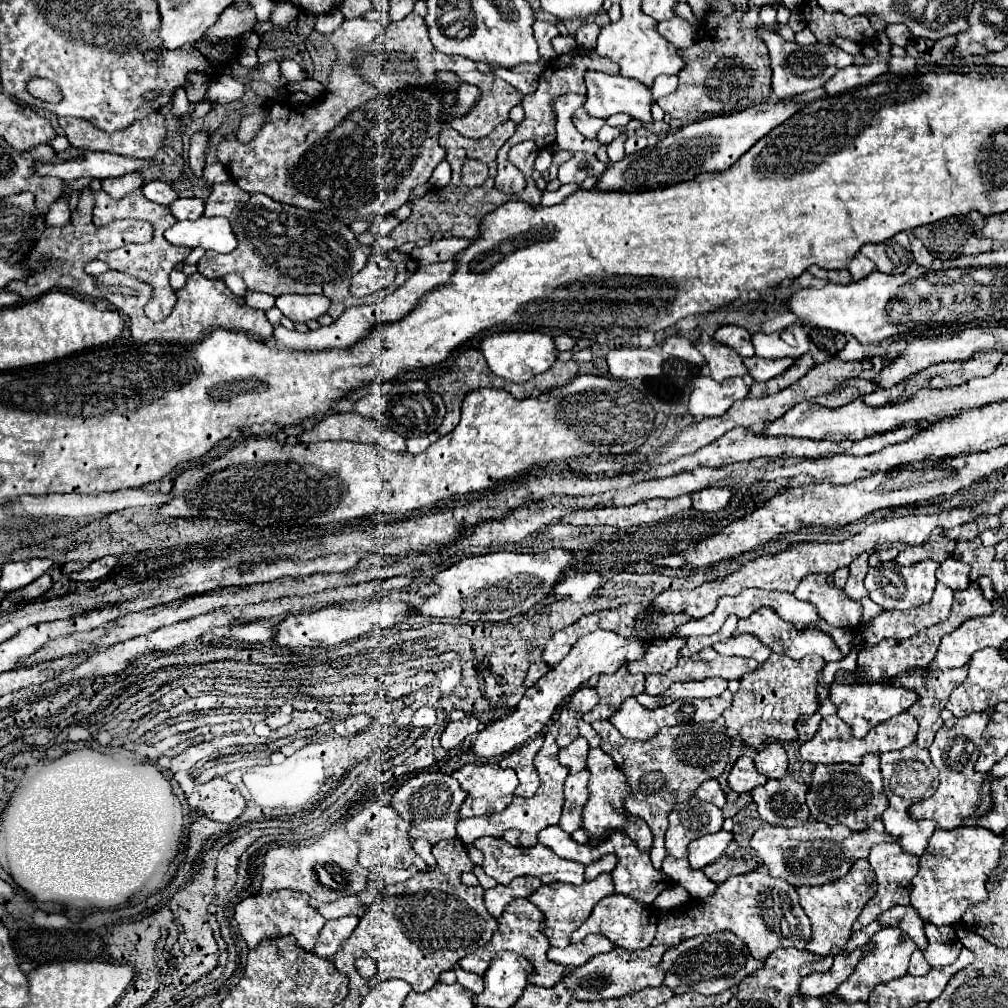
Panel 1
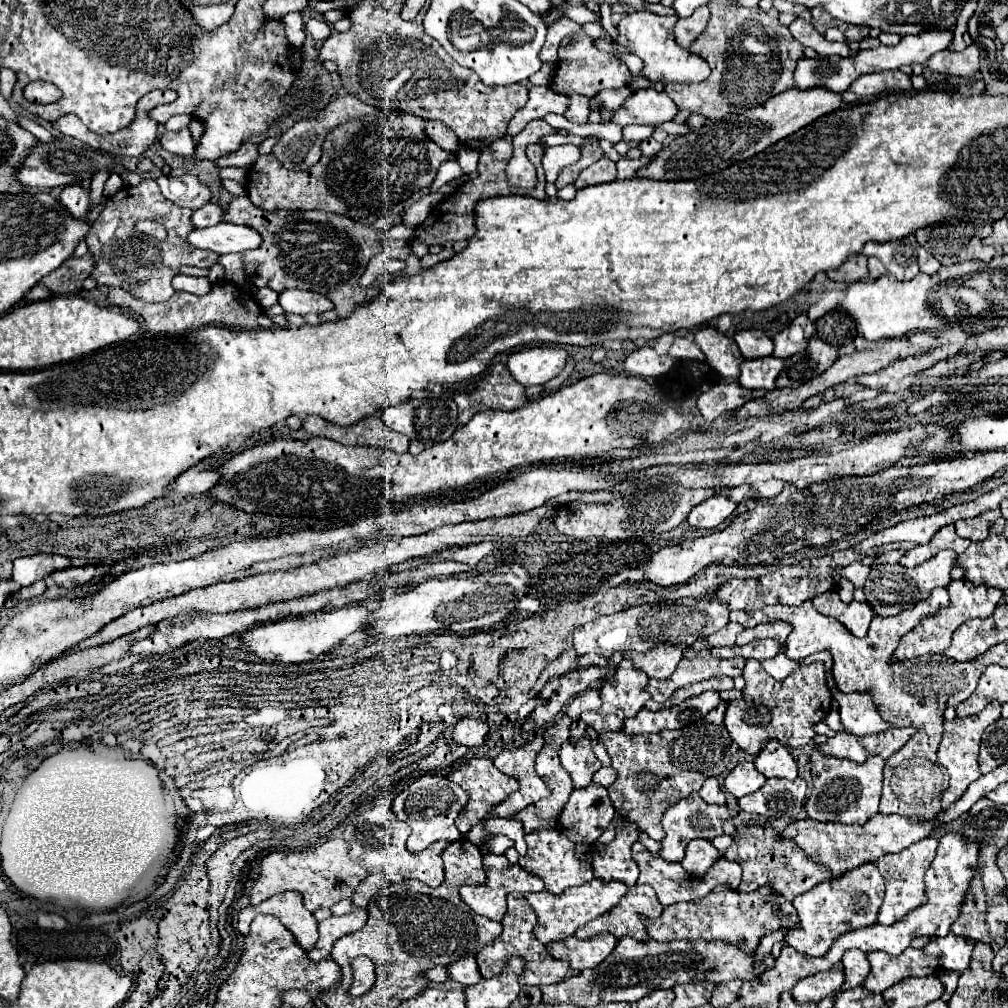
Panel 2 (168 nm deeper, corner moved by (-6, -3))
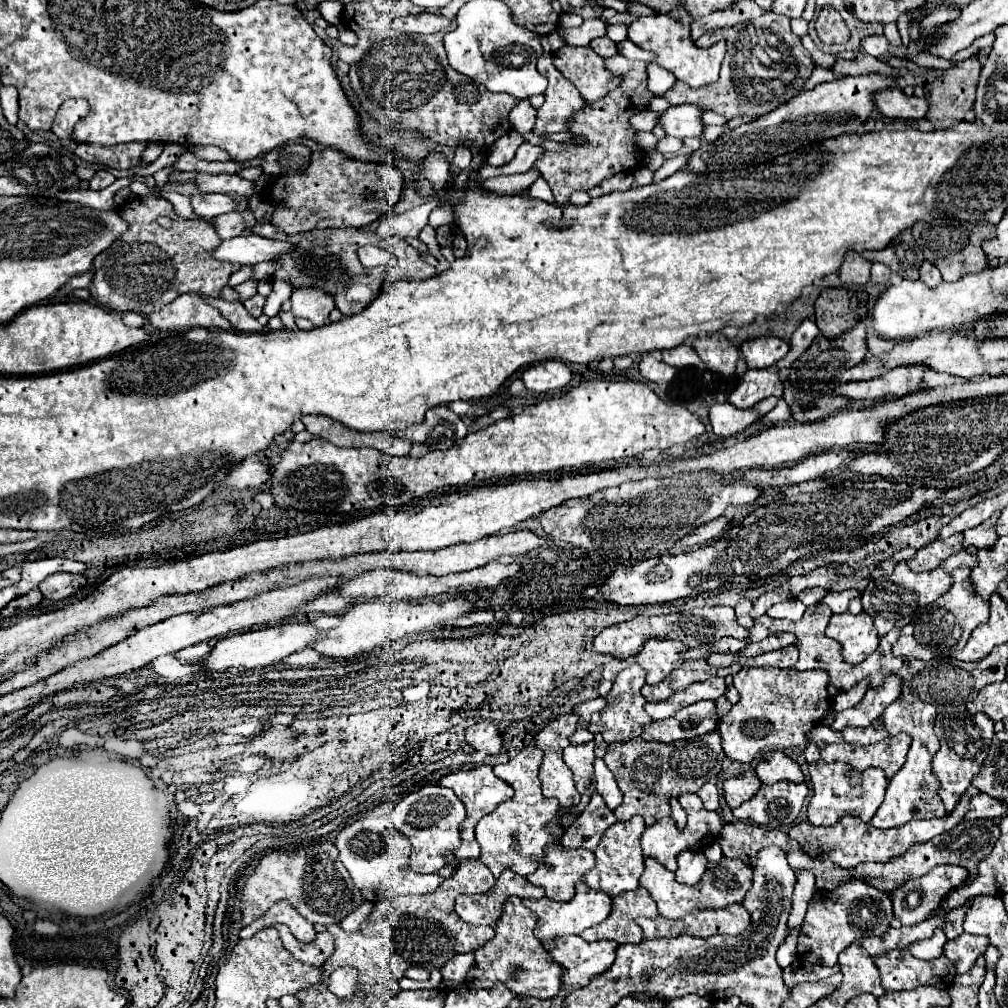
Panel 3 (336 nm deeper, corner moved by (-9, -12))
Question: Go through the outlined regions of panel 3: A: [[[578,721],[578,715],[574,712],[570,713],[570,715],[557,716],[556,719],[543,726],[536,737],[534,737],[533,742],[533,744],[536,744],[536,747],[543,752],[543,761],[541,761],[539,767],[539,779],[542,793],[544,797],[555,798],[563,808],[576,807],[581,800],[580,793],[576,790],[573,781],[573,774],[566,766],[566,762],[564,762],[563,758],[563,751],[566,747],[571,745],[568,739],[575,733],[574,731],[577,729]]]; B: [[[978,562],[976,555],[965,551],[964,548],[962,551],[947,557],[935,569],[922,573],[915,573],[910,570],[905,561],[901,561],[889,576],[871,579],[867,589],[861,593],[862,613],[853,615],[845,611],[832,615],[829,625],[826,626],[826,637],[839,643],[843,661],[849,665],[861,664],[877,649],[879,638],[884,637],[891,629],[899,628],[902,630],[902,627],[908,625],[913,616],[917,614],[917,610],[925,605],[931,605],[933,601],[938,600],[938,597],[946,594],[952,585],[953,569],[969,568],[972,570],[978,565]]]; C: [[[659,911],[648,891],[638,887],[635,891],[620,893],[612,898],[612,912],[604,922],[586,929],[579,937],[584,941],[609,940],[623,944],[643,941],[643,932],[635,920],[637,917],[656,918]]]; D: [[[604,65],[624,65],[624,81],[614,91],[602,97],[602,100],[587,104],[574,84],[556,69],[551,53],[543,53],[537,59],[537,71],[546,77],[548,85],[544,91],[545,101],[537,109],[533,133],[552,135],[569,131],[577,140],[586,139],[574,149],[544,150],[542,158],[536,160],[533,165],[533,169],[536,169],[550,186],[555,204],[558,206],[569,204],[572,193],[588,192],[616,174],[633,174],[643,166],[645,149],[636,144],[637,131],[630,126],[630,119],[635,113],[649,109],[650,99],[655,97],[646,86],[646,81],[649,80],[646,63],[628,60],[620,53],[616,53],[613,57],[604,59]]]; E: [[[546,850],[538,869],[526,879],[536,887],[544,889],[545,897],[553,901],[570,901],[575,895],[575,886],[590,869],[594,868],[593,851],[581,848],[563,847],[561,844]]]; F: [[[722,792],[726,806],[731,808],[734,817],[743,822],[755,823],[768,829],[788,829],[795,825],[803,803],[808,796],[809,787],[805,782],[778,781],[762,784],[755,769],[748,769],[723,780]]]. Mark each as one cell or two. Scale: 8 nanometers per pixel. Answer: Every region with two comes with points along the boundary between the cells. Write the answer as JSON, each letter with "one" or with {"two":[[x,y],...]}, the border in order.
{"A":"one","B":{"two":[[863,612],[867,612],[872,618],[876,634],[879,637]]},"C":"one","D":{"two":[[584,101],[583,105],[568,119],[566,124],[567,130]]},"E":"one","F":{"two":[[763,784],[750,798],[731,809]]}}

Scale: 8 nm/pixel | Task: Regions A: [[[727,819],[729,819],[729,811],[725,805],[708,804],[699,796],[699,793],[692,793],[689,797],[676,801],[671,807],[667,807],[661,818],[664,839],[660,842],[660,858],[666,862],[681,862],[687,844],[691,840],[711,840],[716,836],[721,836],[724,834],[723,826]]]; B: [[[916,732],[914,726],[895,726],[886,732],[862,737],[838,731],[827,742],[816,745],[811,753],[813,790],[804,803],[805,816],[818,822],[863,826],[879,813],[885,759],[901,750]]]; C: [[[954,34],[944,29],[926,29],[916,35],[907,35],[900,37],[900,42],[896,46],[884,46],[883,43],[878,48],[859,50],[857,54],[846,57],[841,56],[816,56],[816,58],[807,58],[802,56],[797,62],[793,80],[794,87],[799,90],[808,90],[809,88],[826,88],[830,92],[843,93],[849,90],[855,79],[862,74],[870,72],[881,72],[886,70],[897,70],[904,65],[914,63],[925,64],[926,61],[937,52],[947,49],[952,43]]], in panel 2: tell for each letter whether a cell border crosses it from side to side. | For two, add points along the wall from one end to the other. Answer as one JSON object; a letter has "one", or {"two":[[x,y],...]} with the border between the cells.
{"A":"one","B":{"two":[[815,747],[824,755],[857,763],[861,763],[870,755],[879,755],[884,759]]},"C":"one"}

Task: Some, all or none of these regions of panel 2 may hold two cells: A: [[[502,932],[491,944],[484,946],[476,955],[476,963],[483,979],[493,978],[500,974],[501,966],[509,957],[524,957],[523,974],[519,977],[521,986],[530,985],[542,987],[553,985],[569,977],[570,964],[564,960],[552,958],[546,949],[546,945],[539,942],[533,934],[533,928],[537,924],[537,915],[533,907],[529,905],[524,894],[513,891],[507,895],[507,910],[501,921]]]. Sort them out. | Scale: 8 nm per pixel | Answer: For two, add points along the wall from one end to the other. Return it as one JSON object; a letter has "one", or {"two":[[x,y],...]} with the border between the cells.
{"A":"one"}

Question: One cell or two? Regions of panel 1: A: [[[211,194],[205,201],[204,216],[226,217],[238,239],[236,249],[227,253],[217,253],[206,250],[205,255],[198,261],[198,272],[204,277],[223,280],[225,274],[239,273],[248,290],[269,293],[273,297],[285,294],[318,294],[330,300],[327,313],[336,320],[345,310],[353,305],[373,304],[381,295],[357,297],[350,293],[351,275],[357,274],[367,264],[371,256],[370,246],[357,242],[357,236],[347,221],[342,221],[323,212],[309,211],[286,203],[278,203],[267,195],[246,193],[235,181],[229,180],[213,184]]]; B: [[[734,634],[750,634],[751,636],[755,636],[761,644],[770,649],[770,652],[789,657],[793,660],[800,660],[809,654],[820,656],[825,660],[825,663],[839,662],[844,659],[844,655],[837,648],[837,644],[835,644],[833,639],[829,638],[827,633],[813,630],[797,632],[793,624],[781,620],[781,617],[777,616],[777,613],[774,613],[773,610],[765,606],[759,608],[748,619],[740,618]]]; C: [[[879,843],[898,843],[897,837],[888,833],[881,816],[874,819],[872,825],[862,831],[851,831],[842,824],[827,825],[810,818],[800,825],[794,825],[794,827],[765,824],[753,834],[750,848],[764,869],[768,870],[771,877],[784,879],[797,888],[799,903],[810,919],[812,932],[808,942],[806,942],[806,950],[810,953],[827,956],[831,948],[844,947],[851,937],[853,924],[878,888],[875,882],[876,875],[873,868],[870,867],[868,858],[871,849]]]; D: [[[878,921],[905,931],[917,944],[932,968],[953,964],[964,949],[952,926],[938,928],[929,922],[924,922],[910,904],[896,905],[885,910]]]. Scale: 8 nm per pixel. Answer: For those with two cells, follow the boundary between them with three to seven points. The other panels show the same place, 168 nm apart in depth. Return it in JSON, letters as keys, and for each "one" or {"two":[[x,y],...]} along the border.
{"A":"one","B":"one","C":{"two":[[867,858],[859,858],[845,874],[836,879],[822,884],[802,885],[797,888]]},"D":{"two":[[924,922],[923,931],[926,937],[926,945],[922,952]]}}

